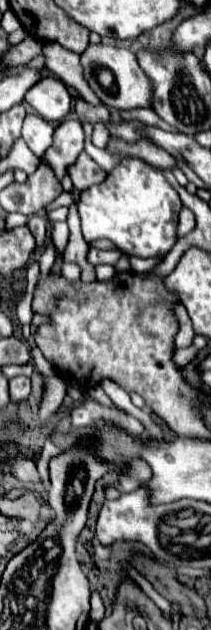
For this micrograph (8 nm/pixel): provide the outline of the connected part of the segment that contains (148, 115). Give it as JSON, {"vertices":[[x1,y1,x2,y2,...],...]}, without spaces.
{"vertices":[[139,108,131,111,120,111,123,120,139,120,149,126,169,132,179,132,175,127,163,121,151,108]]}

